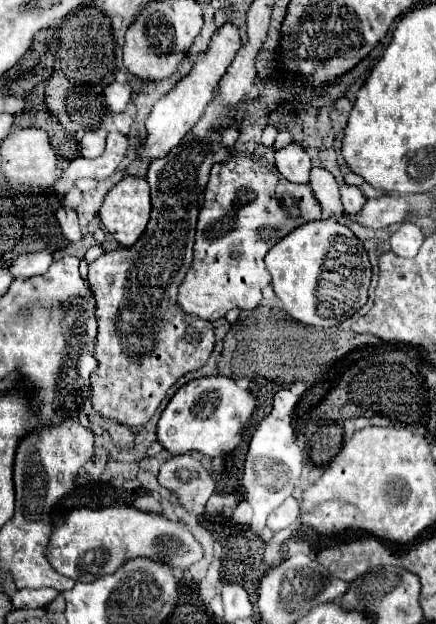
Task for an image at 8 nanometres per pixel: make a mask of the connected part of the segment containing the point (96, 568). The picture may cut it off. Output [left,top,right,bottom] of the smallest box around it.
[46,505,200,581]

